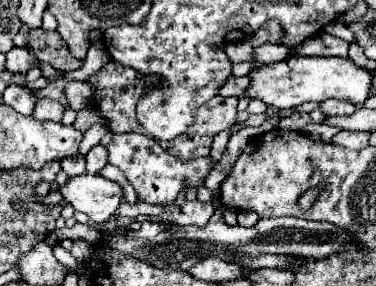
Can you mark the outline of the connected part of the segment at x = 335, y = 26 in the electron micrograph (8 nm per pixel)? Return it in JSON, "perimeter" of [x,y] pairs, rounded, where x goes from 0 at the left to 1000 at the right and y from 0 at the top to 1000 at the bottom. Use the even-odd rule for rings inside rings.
{"perimeter":[[[891,70],[891,77],[870,84],[870,91],[864,91],[864,112],[875,112],[880,126],[902,126],[902,133],[912,133],[912,140],[923,140],[923,147],[939,140],[939,112],[934,112],[907,70]]]}

